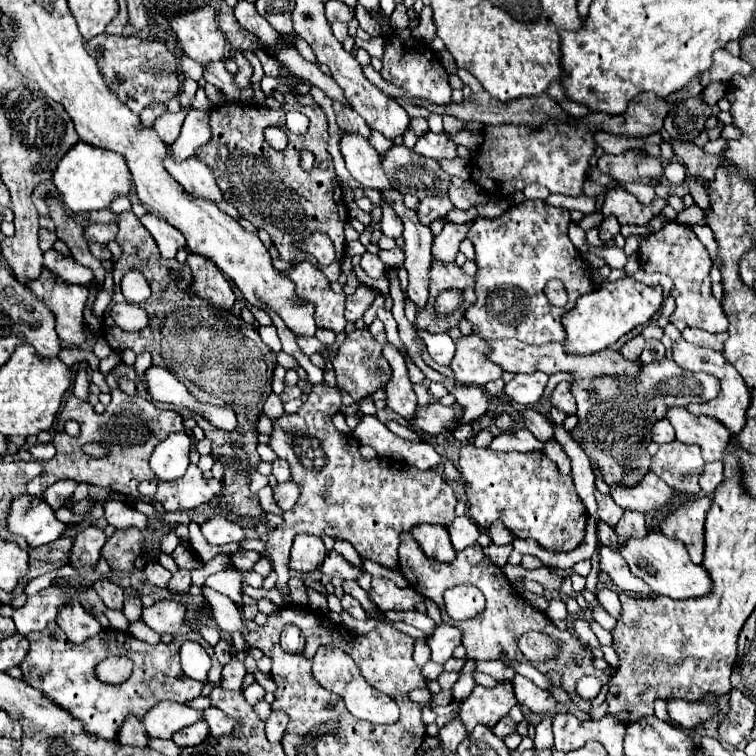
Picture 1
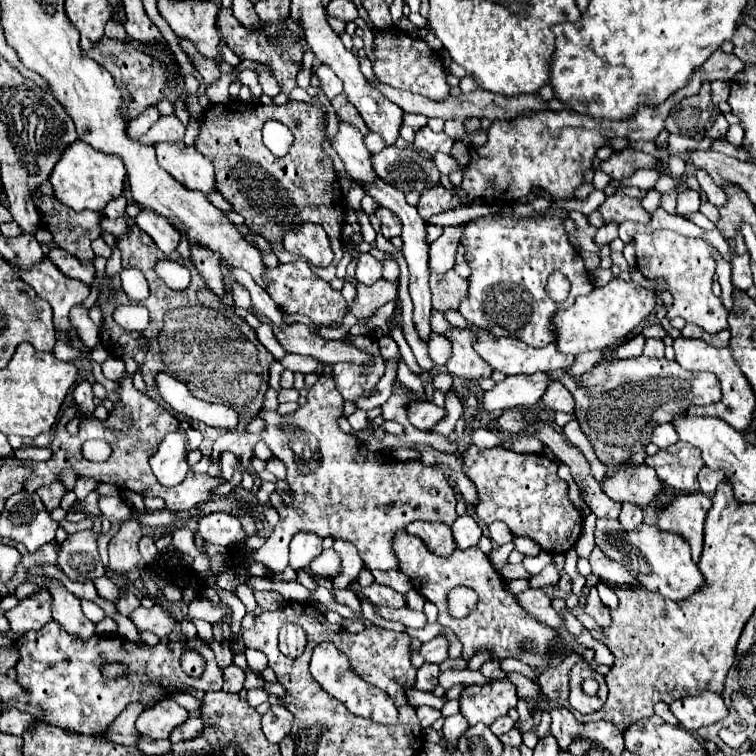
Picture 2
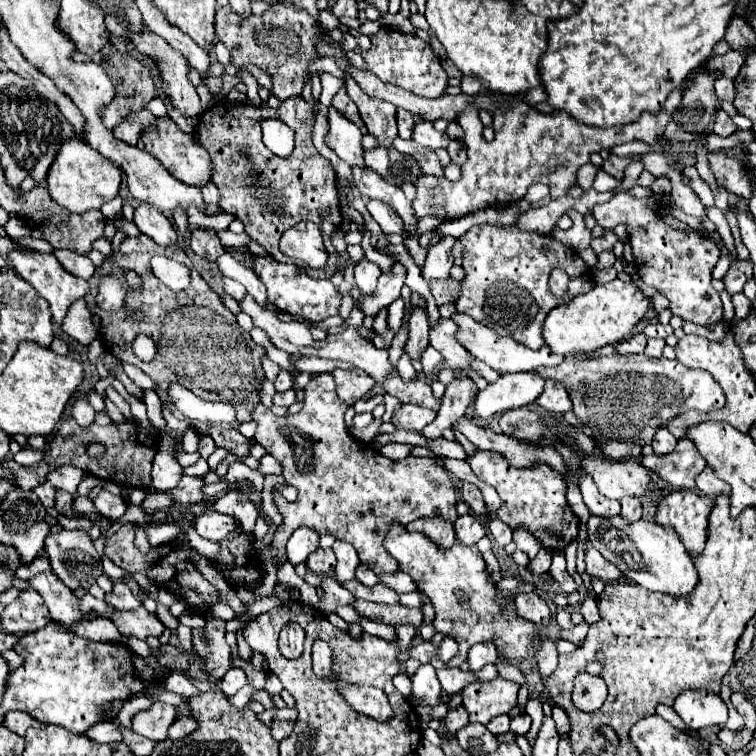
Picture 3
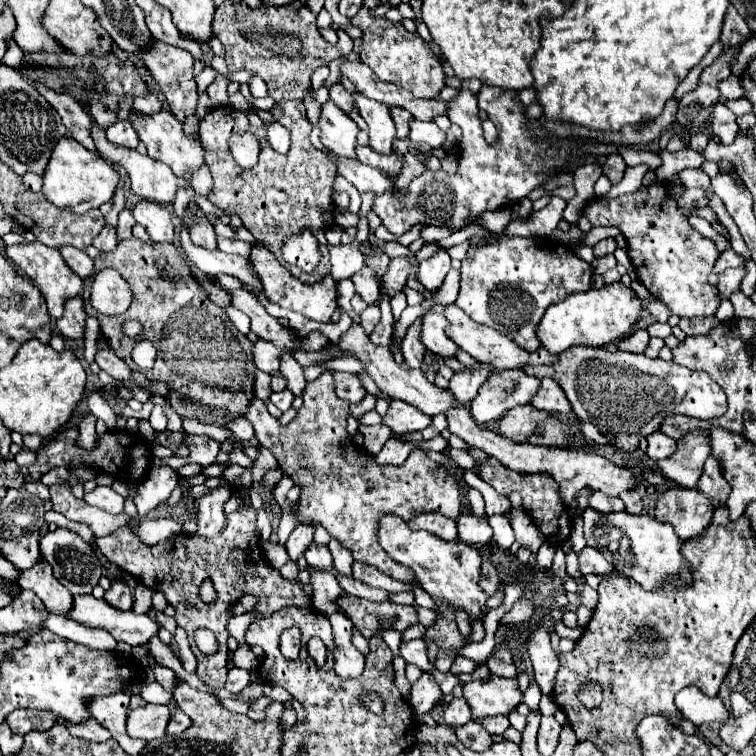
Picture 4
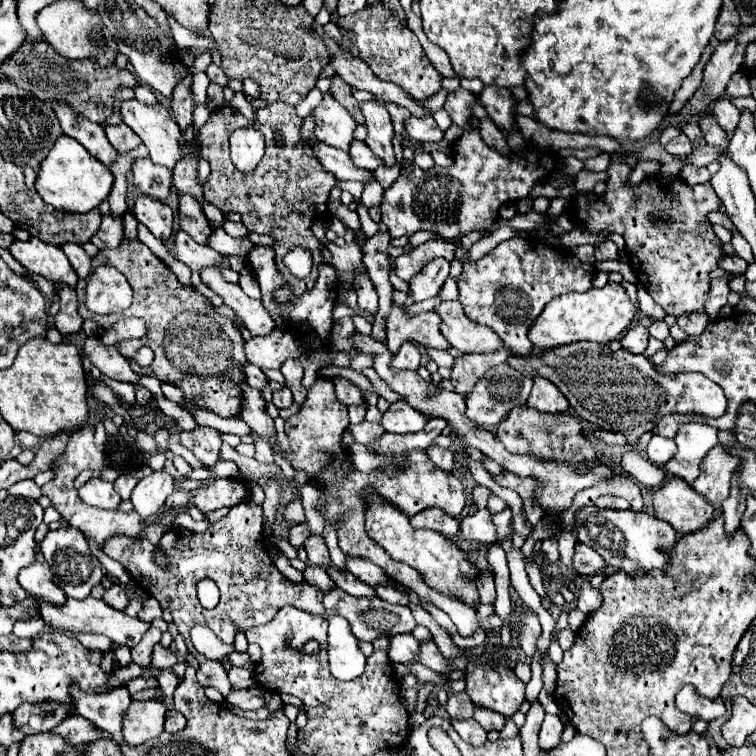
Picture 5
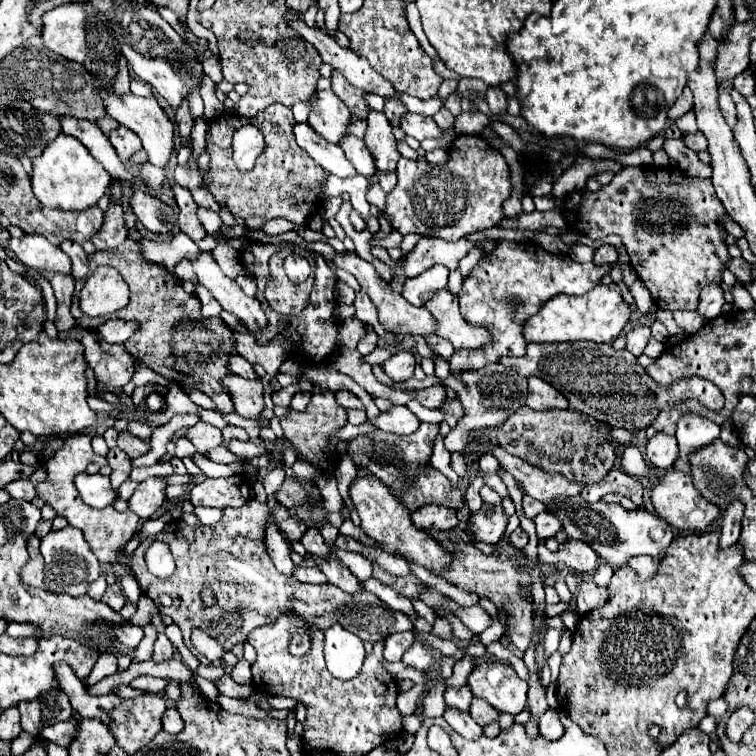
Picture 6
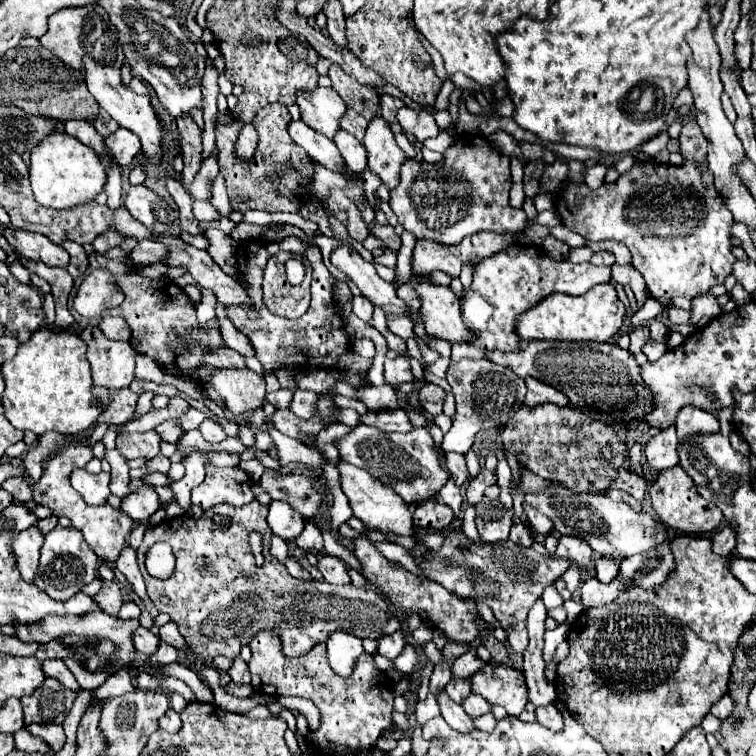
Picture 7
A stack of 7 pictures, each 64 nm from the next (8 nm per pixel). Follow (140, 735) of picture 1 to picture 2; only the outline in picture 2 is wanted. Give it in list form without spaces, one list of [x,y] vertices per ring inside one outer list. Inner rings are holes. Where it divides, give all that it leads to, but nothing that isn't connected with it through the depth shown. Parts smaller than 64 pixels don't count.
[[[128,704],[126,710],[116,718],[116,722],[108,728],[106,740],[112,740],[116,744],[124,744],[124,746],[136,746],[140,742],[140,732],[136,732],[134,728],[134,720],[138,718],[138,714],[144,710],[142,704]]]

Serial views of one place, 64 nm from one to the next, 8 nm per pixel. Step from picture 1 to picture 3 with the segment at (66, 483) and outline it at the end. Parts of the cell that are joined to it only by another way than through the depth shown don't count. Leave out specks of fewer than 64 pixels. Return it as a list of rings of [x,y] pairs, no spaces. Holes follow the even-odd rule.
[[[44,482],[40,486],[34,488],[36,496],[40,498],[40,502],[46,506],[46,508],[52,508],[54,506],[54,498],[56,498],[56,488],[50,484],[50,482]]]

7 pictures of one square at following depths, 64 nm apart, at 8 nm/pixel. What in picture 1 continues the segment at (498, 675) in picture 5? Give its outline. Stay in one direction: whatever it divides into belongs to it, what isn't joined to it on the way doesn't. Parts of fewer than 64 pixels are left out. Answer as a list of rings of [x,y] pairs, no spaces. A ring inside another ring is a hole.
[[[510,682],[498,684],[496,688],[476,686],[472,694],[460,704],[460,720],[464,722],[466,732],[472,732],[472,728],[478,724],[494,728],[512,706],[516,706],[516,696]]]

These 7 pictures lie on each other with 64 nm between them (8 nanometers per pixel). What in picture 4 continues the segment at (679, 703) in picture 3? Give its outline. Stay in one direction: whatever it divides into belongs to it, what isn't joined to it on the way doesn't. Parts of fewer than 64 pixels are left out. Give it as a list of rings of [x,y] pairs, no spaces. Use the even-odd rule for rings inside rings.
[[[688,686],[676,694],[676,708],[684,720],[692,722],[694,726],[702,726],[708,722],[726,722],[728,710],[718,696],[706,696],[700,688]]]

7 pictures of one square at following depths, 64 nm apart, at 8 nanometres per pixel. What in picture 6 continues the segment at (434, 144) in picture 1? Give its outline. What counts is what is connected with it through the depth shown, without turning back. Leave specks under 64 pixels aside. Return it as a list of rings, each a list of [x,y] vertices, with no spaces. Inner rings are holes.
[[[408,112],[402,118],[402,130],[408,136],[416,138],[418,142],[422,142],[426,138],[434,138],[434,140],[442,138],[442,130],[438,128],[438,124],[434,122],[432,116],[422,116],[422,114],[410,114]]]

